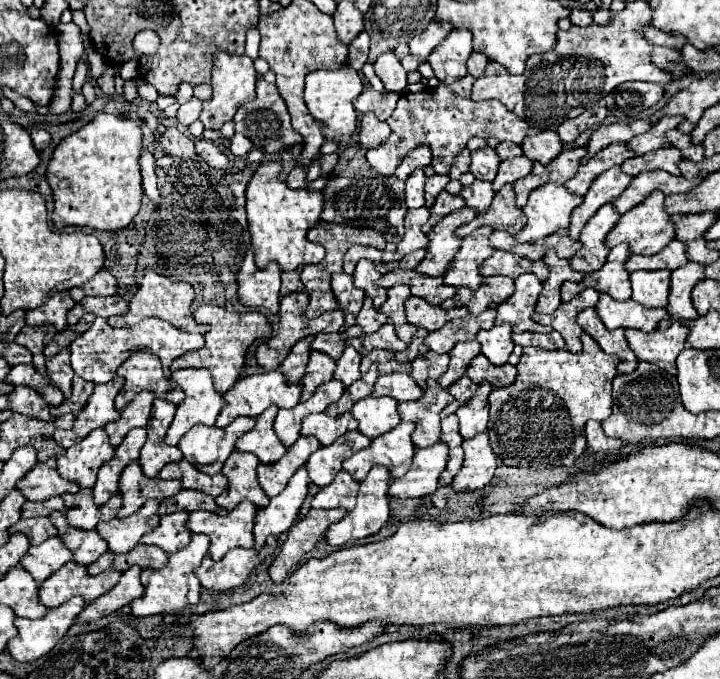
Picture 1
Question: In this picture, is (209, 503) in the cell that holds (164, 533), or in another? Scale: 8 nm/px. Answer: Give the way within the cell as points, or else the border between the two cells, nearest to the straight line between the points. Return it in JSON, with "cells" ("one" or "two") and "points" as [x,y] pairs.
{"cells":"two","points":[[161,516],[179,510],[188,510],[189,512]]}

